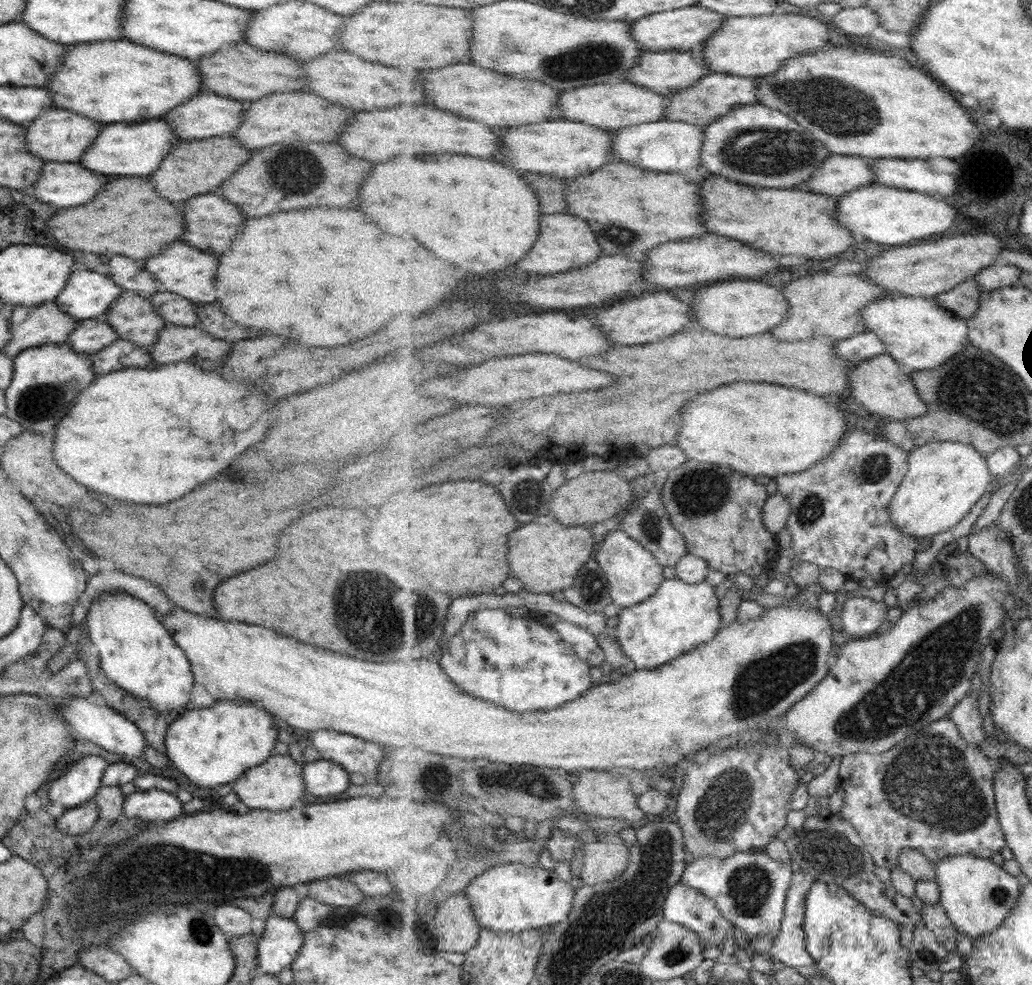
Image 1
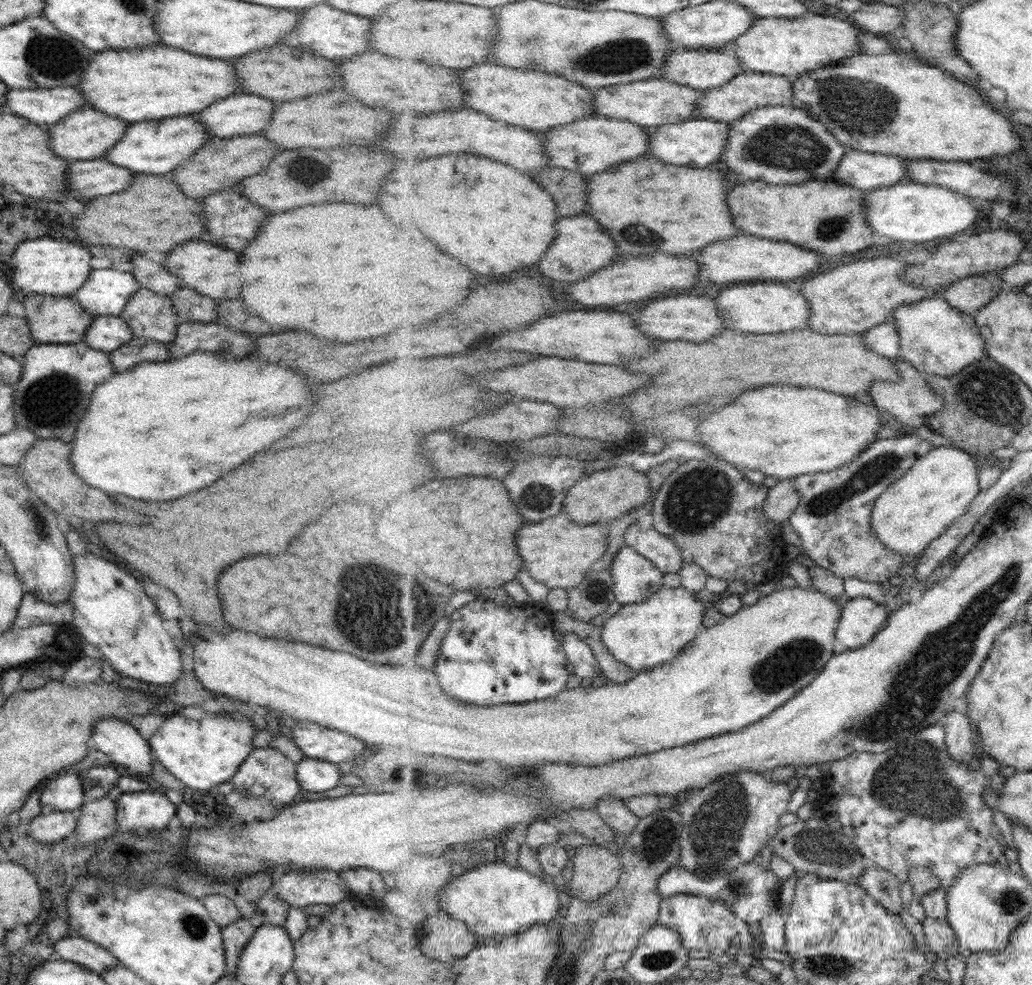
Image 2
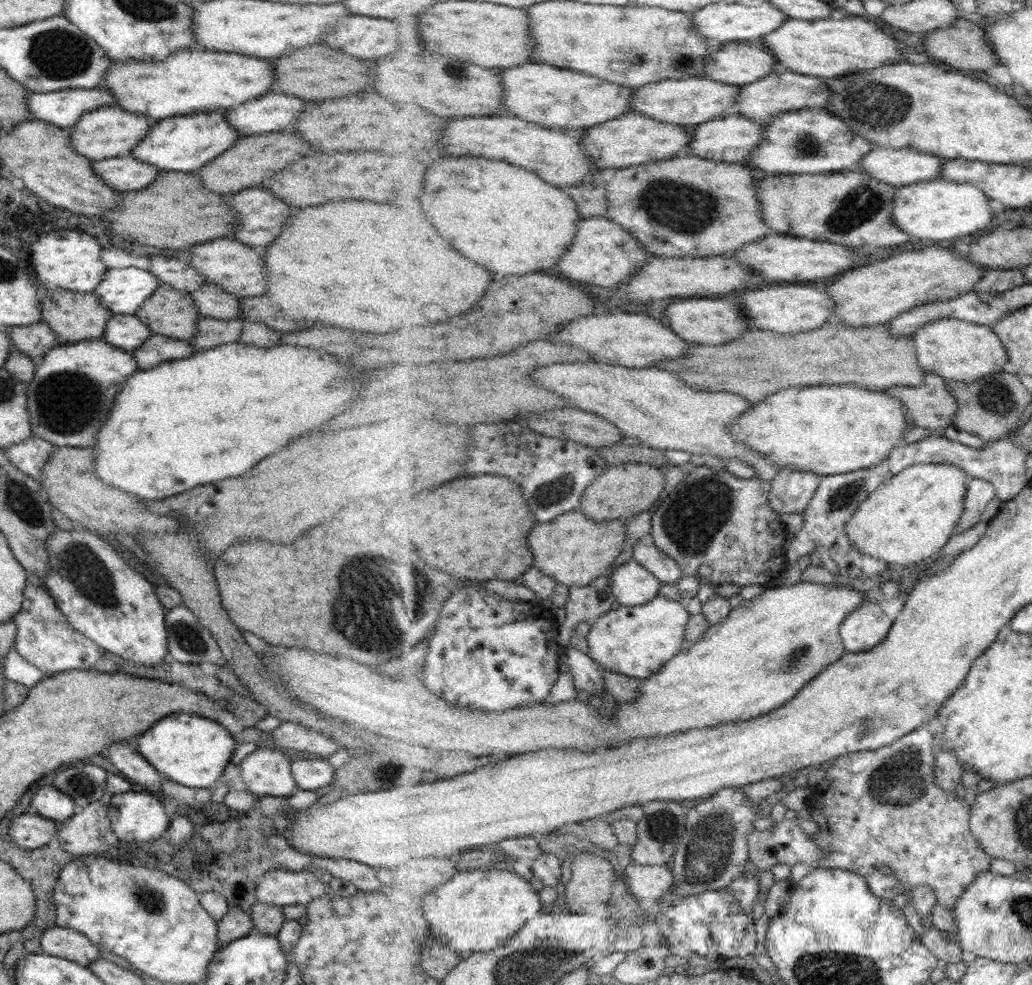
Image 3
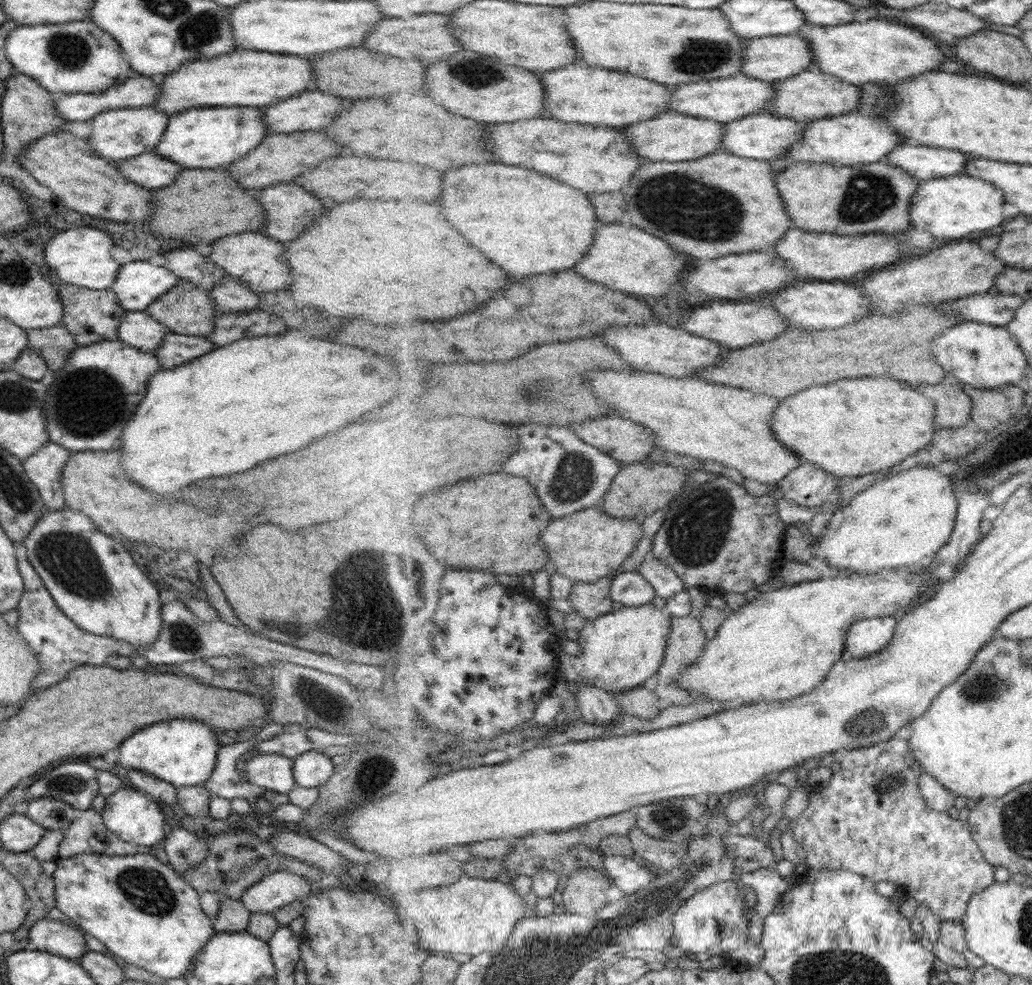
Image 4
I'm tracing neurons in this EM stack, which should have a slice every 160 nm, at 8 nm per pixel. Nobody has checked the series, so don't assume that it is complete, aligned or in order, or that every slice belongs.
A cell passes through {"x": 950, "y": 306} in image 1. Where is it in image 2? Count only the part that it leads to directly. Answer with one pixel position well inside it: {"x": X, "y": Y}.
{"x": 969, "y": 295}

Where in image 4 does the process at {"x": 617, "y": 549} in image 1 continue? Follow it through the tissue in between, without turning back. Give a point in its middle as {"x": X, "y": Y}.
{"x": 631, "y": 589}

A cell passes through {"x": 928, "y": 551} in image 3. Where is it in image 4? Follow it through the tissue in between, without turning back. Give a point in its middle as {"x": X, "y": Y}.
{"x": 903, "y": 521}

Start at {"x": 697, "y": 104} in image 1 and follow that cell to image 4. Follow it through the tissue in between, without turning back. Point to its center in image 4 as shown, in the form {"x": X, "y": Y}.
{"x": 813, "y": 96}

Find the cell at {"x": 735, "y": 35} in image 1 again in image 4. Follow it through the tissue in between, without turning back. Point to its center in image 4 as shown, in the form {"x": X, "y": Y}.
{"x": 865, "y": 51}

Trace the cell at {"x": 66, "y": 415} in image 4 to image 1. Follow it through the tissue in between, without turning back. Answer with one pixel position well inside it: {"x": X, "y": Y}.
{"x": 45, "y": 380}

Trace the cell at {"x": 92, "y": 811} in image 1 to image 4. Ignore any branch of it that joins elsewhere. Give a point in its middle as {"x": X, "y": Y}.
{"x": 17, "y": 834}

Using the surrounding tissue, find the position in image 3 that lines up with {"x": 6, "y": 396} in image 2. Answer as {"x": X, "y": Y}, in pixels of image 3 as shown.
{"x": 6, "y": 396}

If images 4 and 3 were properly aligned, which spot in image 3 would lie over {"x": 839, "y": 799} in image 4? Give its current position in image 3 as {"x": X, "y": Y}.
{"x": 839, "y": 799}

